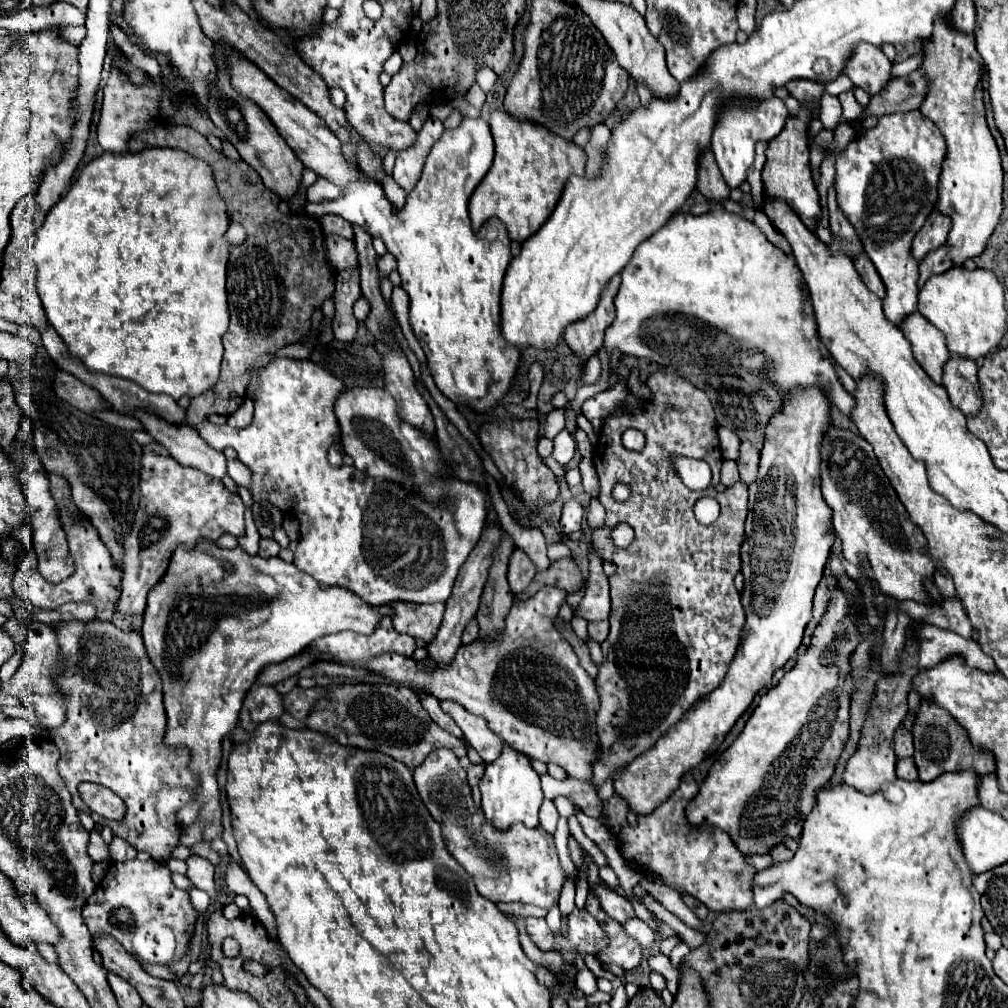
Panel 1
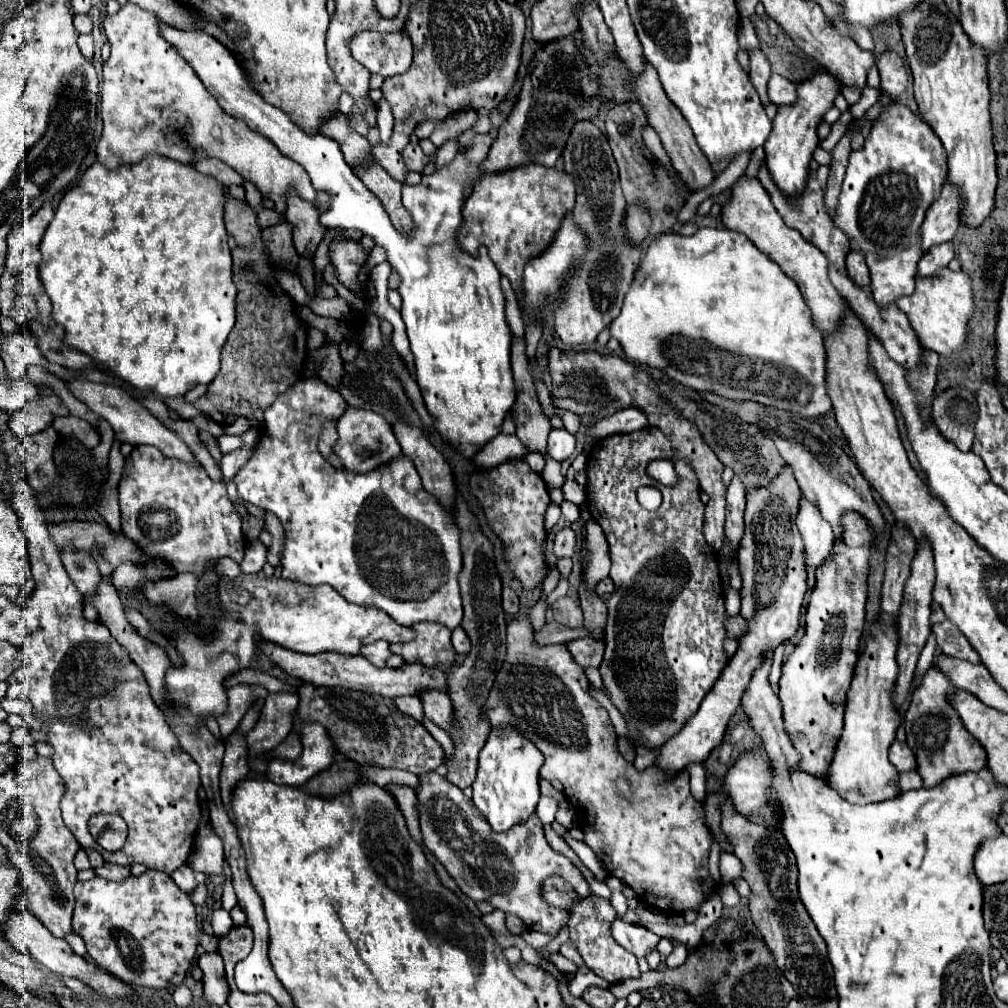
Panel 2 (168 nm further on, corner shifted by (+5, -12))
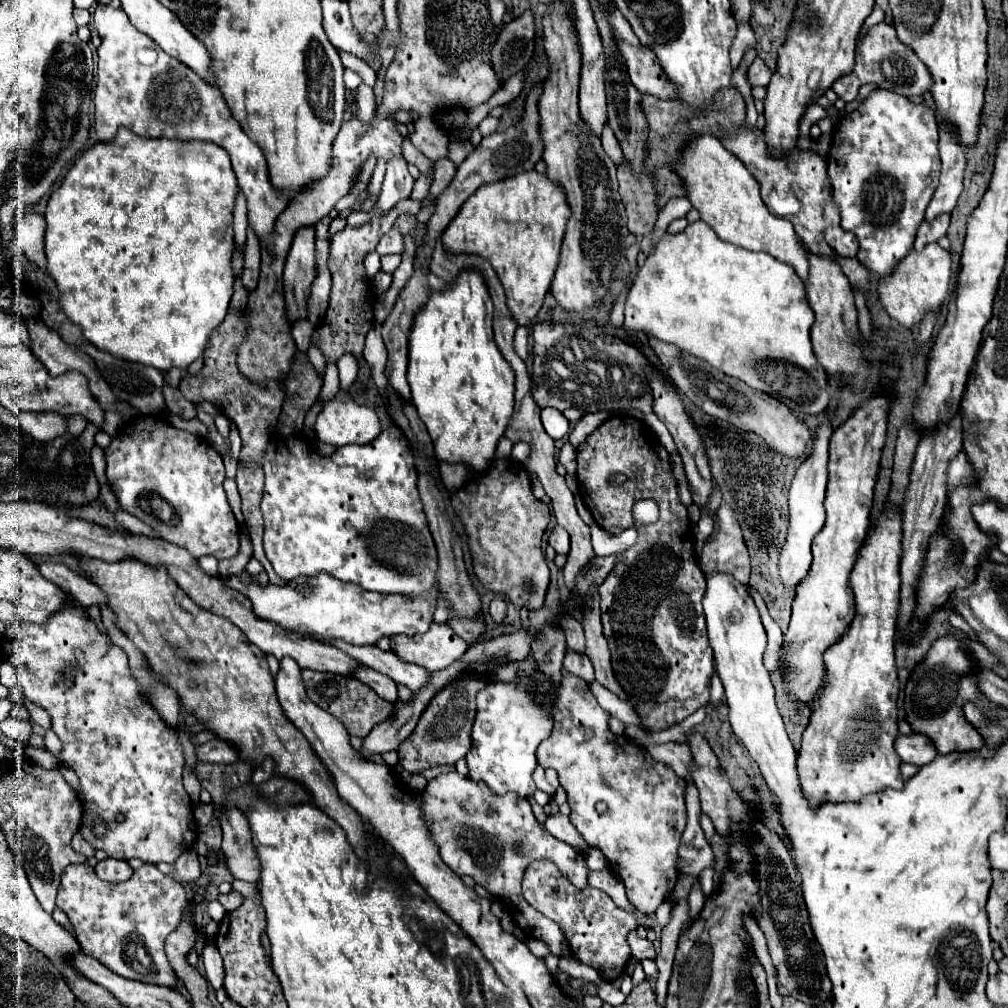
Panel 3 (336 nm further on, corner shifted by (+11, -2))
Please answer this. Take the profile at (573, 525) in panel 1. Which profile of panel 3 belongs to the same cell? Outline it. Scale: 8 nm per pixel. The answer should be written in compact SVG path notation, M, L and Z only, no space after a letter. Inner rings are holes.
M556 526L556 528L550 532L548 542L550 542L550 546L552 546L558 554L568 554L570 536L568 536L568 532L566 532L562 526Z

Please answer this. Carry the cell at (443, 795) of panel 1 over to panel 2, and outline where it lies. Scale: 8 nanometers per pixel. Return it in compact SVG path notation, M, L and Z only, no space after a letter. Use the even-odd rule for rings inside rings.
M436 772L420 776L416 794L420 802L418 808L424 844L456 880L460 890L474 902L486 900L494 908L524 920L530 930L556 936L566 926L568 914L556 912L556 908L548 906L542 900L542 880L560 874L576 888L580 898L590 896L590 886L584 880L582 872L566 856L554 852L548 846L542 822L536 814L506 832L494 832L490 830L486 818L482 818L482 814L474 806L474 802L466 798L458 786Z

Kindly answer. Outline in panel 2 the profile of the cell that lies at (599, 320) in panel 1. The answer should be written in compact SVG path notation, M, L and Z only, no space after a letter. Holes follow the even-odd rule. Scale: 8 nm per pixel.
M592 120L574 124L562 158L564 172L574 178L578 192L574 222L586 234L586 238L590 238L590 250L586 250L586 262L574 270L574 278L570 278L570 286L566 286L560 306L554 306L554 322L556 334L562 338L562 342L578 346L592 344L596 336L618 316L640 262L640 248L630 246L630 242L622 238L626 200L618 180L618 166L606 136Z

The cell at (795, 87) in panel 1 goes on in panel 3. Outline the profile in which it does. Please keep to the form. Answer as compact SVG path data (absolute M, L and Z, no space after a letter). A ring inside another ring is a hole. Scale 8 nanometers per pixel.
M756 58L748 68L748 82L752 86L768 86L770 78L772 78L772 70L762 62L762 58Z

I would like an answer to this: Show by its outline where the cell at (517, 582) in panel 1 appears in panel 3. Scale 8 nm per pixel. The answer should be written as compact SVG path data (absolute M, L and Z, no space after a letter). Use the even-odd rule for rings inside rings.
M496 596L492 600L492 604L490 604L490 614L492 614L492 618L496 622L502 622L506 618L506 600L500 598L500 596Z

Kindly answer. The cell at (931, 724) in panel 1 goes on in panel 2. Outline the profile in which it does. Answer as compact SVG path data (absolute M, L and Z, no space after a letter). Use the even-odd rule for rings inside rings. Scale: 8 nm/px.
M928 670L920 686L912 694L910 708L904 716L904 728L908 736L908 746L918 758L918 774L924 780L924 786L936 786L944 778L962 772L978 772L986 766L986 752L976 738L972 738L958 712L950 706L948 698L956 692L954 684L938 670Z

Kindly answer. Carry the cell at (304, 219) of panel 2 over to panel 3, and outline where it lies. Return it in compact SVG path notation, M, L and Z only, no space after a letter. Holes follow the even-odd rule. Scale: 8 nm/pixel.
M302 226L296 230L286 268L284 268L284 294L288 300L288 318L296 322L306 318L306 300L310 294L310 284L316 276L314 260L314 226Z

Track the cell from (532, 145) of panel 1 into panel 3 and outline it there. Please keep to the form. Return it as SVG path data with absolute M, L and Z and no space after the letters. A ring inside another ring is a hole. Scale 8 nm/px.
M528 170L480 186L452 218L442 240L448 252L488 258L502 280L514 320L518 326L530 326L554 280L568 218L570 206L564 188L546 174Z

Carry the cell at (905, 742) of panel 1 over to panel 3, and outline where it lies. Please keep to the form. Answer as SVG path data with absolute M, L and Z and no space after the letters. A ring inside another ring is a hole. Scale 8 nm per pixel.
M898 734L894 740L894 750L902 758L902 762L910 762L916 766L930 764L936 758L934 744L920 734Z

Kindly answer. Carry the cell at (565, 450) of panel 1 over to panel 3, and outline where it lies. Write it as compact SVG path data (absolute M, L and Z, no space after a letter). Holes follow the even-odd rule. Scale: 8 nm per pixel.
M552 408L542 410L542 424L548 436L554 440L562 440L568 436L568 420L558 410L552 410Z

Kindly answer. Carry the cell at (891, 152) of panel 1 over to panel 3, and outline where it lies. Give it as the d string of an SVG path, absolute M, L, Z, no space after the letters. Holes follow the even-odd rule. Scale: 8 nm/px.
M878 88L858 110L838 122L826 162L834 202L842 216L840 226L860 242L856 258L878 278L890 276L914 248L916 230L924 222L924 210L940 176L934 110Z

